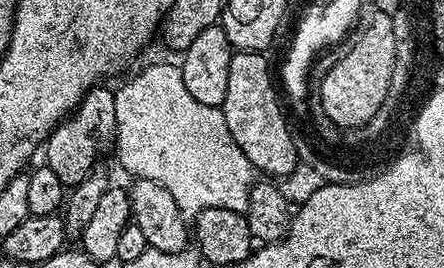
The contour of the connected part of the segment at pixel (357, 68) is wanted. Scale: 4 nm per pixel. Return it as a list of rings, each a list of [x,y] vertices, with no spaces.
[[[379,16],[365,35],[353,43],[348,54],[341,54],[337,59],[335,71],[321,84],[321,104],[325,115],[334,117],[344,125],[358,124],[371,117],[375,107],[386,92],[387,80],[391,73],[391,61],[394,57],[394,38],[391,35],[391,24],[387,17]]]

